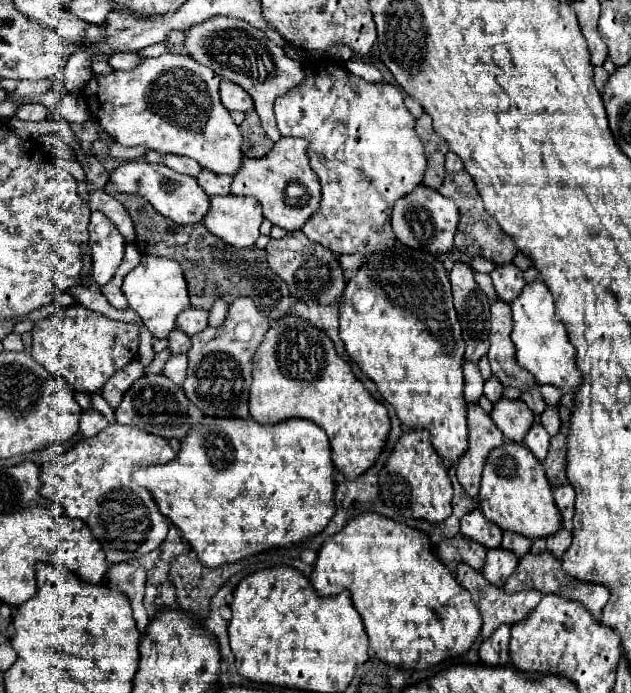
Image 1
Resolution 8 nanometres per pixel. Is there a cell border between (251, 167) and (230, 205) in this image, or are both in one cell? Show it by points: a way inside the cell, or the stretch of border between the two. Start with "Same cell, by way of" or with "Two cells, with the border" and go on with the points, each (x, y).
Two cells, with the border (231, 193), (236, 196), (251, 196), (252, 198), (258, 200), (258, 202), (260, 202), (260, 204), (262, 205), (263, 215), (265, 219)

